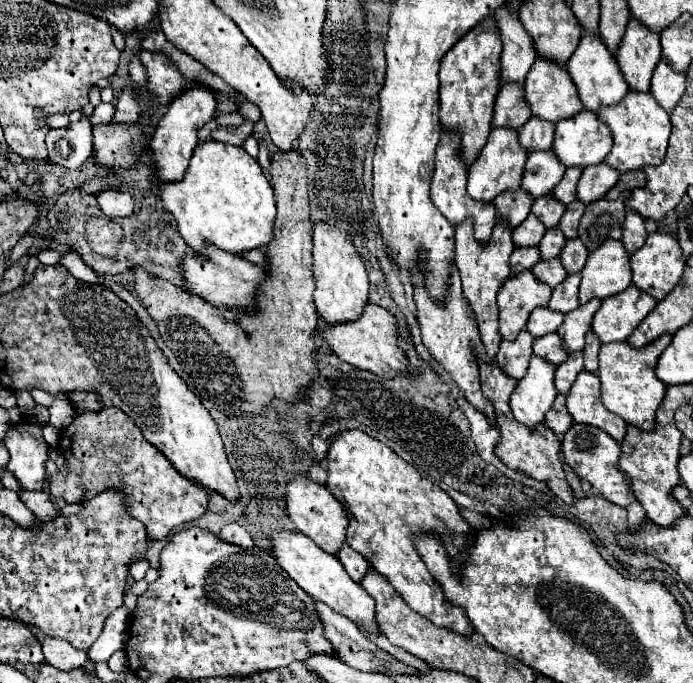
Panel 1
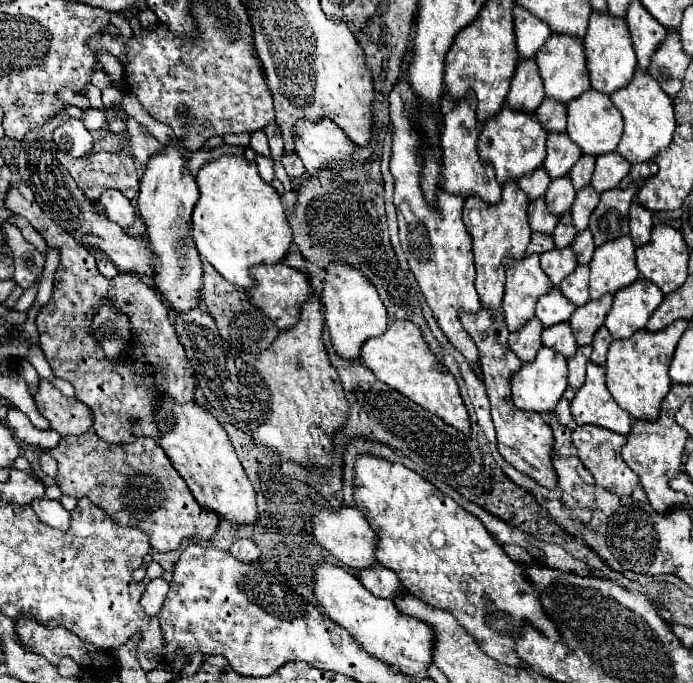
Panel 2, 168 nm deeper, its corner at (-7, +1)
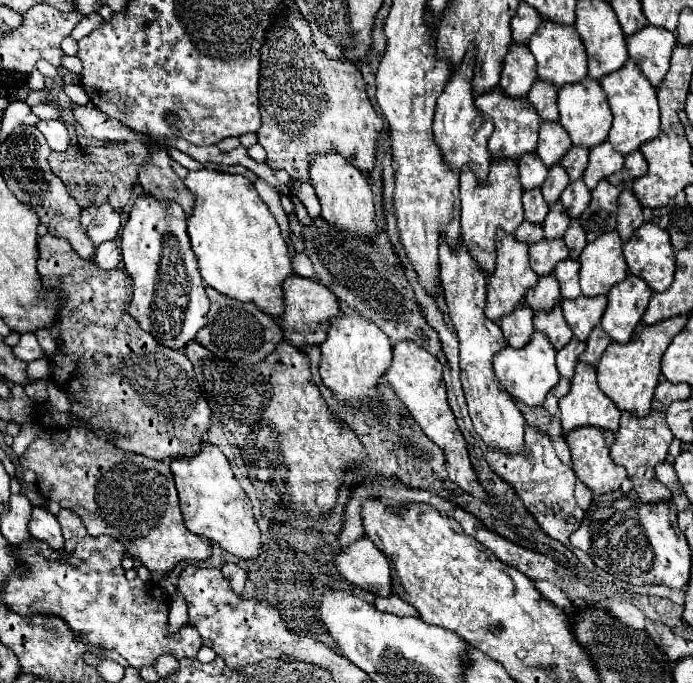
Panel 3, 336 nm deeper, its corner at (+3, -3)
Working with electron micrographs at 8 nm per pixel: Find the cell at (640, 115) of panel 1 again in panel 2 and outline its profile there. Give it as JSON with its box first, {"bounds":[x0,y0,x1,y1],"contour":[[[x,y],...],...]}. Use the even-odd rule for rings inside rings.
{"bounds":[610,69,676,165],"contour":[[[636,69],[634,79],[626,87],[622,87],[622,91],[610,95],[610,99],[624,117],[624,135],[618,143],[618,153],[624,159],[628,159],[632,165],[650,161],[672,143],[672,135],[676,127],[672,99],[662,91],[662,87],[650,77],[648,71]]]}

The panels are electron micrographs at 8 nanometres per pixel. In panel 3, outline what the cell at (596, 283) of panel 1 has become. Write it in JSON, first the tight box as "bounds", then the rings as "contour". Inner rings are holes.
{"bounds":[580,231,628,297],"contour":[[[618,231],[584,247],[580,255],[580,287],[584,297],[606,295],[612,285],[624,281],[624,277],[628,277],[628,267]]]}

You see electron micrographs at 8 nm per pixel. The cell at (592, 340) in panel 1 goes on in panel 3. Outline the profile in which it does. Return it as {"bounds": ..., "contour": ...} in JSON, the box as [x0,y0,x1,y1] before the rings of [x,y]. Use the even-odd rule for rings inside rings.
{"bounds":[580,325,612,365],"contour":[[[600,325],[594,327],[594,331],[590,333],[588,341],[586,341],[586,351],[580,355],[580,361],[582,363],[588,363],[588,365],[596,365],[604,353],[604,349],[612,343],[612,339],[604,333],[604,329]]]}

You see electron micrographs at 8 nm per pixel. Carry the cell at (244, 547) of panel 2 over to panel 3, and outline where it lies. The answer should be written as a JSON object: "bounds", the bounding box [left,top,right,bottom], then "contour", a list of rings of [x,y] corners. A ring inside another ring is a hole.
{"bounds":[222,563,246,595],"contour":[[[226,563],[226,565],[222,567],[222,573],[224,573],[224,577],[230,581],[232,589],[240,595],[242,589],[244,589],[244,583],[246,583],[246,571],[244,571],[242,567],[238,567],[236,563]]]}

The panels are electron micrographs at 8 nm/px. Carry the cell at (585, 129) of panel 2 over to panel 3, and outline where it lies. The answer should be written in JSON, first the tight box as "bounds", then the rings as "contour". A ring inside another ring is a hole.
{"bounds":[558,79,612,149],"contour":[[[584,79],[584,83],[576,83],[576,87],[564,87],[564,91],[558,91],[558,109],[560,109],[560,125],[570,135],[572,145],[592,149],[606,141],[612,125],[612,111],[608,107],[600,83],[592,83],[592,79]]]}

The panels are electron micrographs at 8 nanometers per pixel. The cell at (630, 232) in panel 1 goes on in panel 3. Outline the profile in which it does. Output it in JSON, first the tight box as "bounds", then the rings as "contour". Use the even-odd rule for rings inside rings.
{"bounds":[618,191,644,241],"contour":[[[622,191],[620,193],[620,203],[618,203],[618,233],[622,241],[630,241],[634,231],[644,223],[642,219],[642,207],[638,199],[632,195],[632,191]]]}

